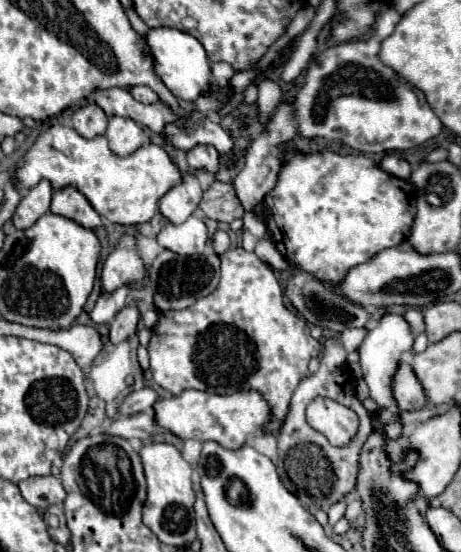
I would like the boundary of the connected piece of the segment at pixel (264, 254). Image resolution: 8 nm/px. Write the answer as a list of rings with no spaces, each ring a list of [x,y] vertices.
[[[260,240],[258,244],[256,244],[256,256],[260,258],[260,260],[264,260],[266,264],[270,264],[274,270],[290,270],[290,264],[282,258],[282,254],[276,250],[276,246],[270,242],[270,240]]]

